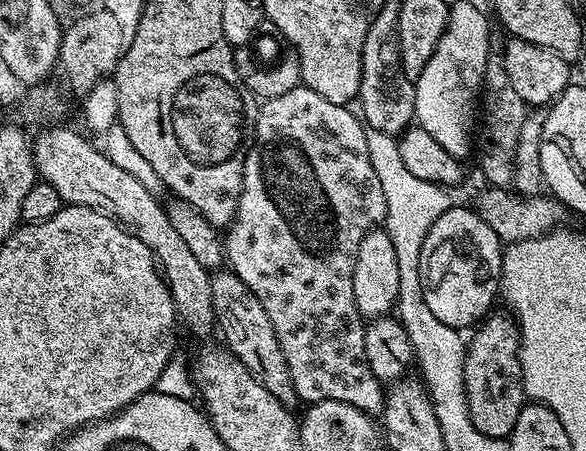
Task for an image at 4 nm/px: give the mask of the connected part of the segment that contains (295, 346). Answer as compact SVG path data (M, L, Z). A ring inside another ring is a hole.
M298 85L292 92L284 92L284 96L265 99L257 107L256 117L252 122L252 145L246 151L244 168L242 169L242 191L238 197L236 216L224 234L224 258L229 269L252 288L256 300L260 300L264 312L268 312L268 320L272 320L272 328L276 332L276 340L280 340L280 352L284 352L284 360L288 360L288 372L292 372L294 393L303 403L323 402L324 400L340 400L344 404L352 404L371 416L381 415L382 405L386 402L383 383L368 368L368 352L364 352L364 332L366 322L356 308L356 300L352 296L352 272L356 264L356 252L360 248L360 240L368 230L373 230L385 219L386 201L384 188L380 188L380 180L376 177L376 168L372 168L372 159L368 157L368 140L366 126L357 113L353 114L350 106L331 104L324 100L320 92L312 92L312 88Z

